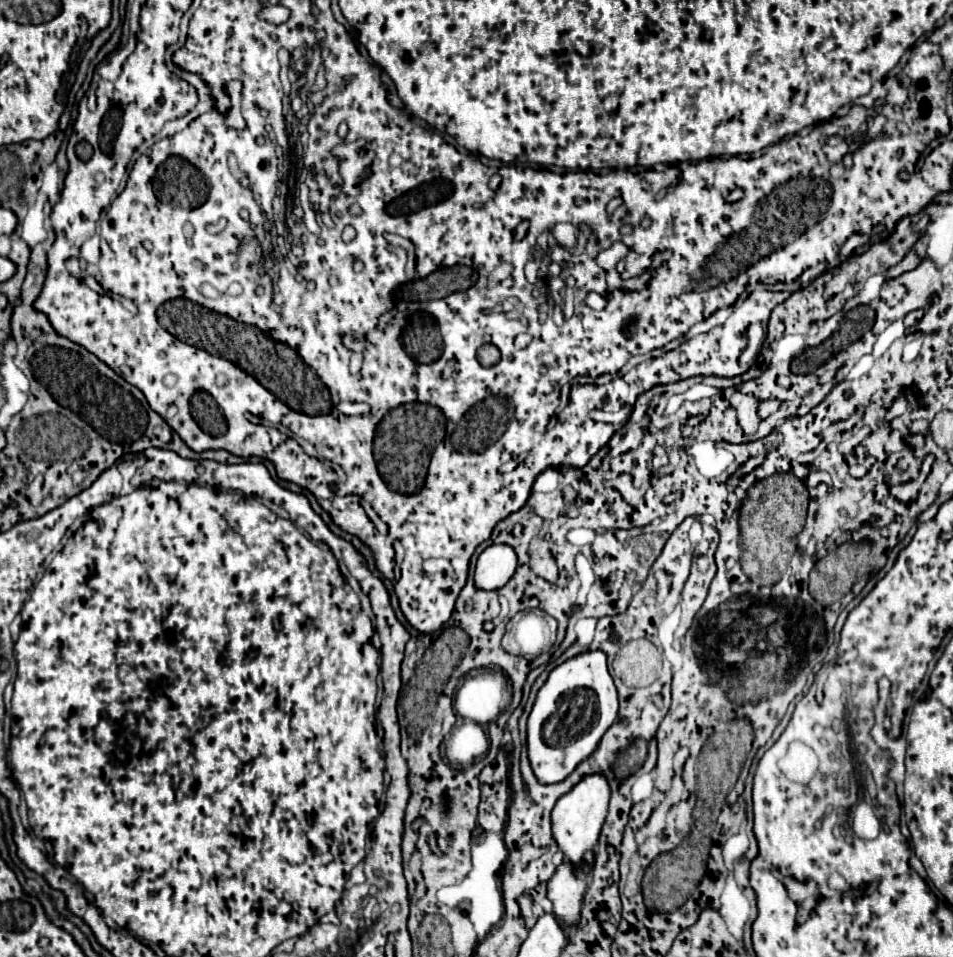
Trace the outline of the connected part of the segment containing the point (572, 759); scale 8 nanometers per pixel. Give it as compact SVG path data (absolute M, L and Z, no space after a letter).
M601 650L583 652L557 666L541 686L527 722L527 752L531 770L541 784L563 782L599 746L607 728L617 720L617 690L607 670L607 656Z

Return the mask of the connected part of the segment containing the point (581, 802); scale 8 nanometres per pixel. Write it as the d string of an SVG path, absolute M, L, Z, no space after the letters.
M601 774L585 776L571 792L561 796L551 812L551 824L553 824L553 838L563 854L563 860L571 860L571 864L587 864L593 856L593 850L597 846L605 816L607 816L607 804L609 804L609 784Z

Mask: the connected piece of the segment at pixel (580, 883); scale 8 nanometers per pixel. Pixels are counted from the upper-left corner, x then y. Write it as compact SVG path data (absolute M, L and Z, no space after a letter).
M563 862L547 884L547 896L553 902L553 914L559 916L567 928L579 922L583 894L587 888L587 876L589 870L575 872L571 864Z

